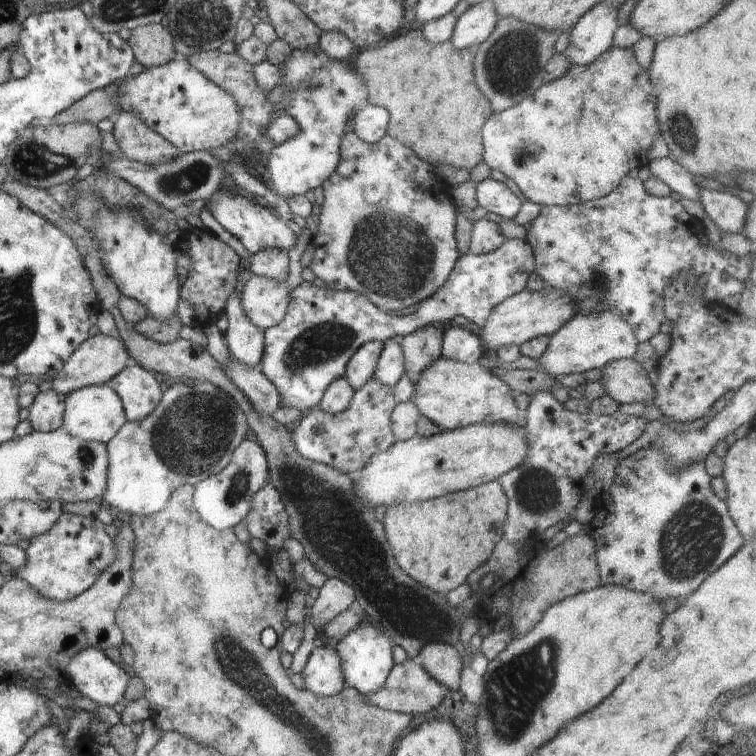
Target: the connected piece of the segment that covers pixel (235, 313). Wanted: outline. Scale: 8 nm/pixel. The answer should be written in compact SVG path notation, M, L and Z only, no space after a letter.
M233 293L228 298L224 313L228 318L228 330L223 338L230 357L242 366L259 368L264 356L264 331L250 324L239 294Z

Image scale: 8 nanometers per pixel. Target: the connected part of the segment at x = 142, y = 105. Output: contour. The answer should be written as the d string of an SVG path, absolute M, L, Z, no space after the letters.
M170 60L162 66L145 70L120 80L116 96L122 112L136 114L150 130L168 140L180 154L227 147L240 126L240 108L230 94L206 79L186 60Z

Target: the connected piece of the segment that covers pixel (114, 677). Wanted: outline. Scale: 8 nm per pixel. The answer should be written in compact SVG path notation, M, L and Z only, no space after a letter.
M84 647L68 661L70 682L83 696L108 706L122 701L130 677L123 664L114 663L96 647Z

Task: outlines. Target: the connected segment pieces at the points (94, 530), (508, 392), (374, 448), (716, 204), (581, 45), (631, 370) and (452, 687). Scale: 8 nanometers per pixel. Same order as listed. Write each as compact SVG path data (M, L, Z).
M62 513L55 525L44 534L33 536L25 550L25 563L16 578L23 580L40 596L55 601L76 598L97 581L110 566L114 545L105 526L93 515Z
M438 358L428 368L424 368L414 385L411 401L419 411L443 431L476 426L476 424L498 424L506 422L510 426L525 426L525 418L514 402L516 393L506 386L502 378L494 372L482 368L477 363L462 364Z
M371 379L354 392L350 406L340 414L328 414L318 408L306 412L300 424L289 427L296 452L304 459L326 464L344 474L362 470L375 453L388 450L396 442L390 428L392 410L396 406L394 391Z
M700 188L699 200L711 221L724 234L742 233L749 205L727 191Z
M602 2L576 22L570 30L570 44L563 52L571 65L593 64L613 44L620 8L614 2Z
M618 360L610 362L603 369L601 383L606 393L616 400L619 405L643 403L654 394L652 387L654 379L647 374L645 368L638 361Z
M440 642L426 644L420 650L417 662L448 691L459 692L461 674L466 662L454 647Z

